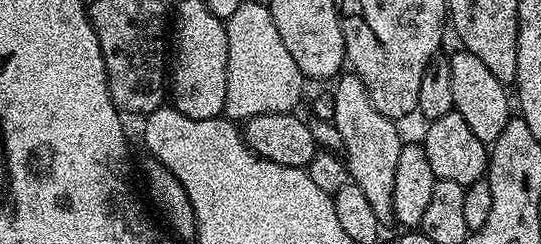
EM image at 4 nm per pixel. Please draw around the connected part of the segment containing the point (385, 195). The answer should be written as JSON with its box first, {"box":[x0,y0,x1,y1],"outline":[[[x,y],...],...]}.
{"box":[331,72,403,222],"outline":[[[342,72],[335,84],[337,86],[331,89],[335,103],[332,122],[343,137],[343,160],[350,182],[363,191],[367,203],[371,203],[371,211],[375,211],[381,222],[392,222],[391,195],[395,195],[395,167],[399,164],[399,151],[403,144],[401,133],[397,130],[398,122],[375,111],[375,103],[371,103],[371,95],[367,95],[367,87],[363,87],[363,79],[359,79],[356,73]]]}

